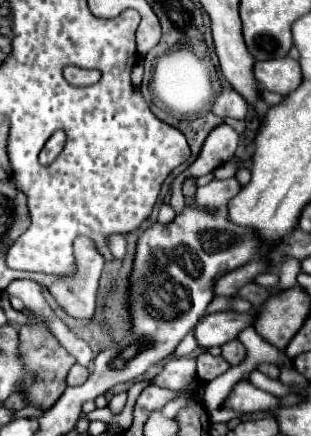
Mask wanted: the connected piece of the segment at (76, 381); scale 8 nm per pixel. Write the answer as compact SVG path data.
M76 363L68 373L68 385L82 385L88 379L88 375L90 375L90 371Z

